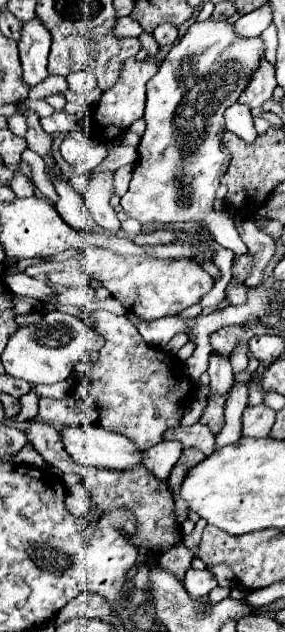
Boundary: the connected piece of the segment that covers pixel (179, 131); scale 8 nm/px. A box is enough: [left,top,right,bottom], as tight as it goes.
[120,20,264,258]

